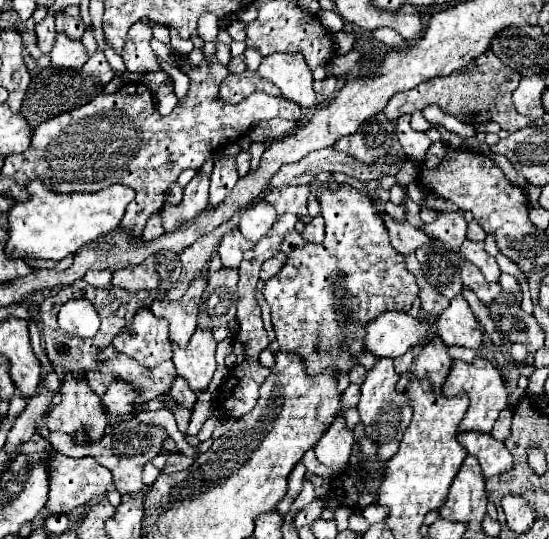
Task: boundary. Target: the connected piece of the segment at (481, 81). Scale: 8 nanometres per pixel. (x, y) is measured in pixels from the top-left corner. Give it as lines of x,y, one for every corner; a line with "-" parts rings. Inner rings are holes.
492,50
478,56
474,70
456,70
454,74
446,78
432,78
430,82
422,82
414,86
414,90
408,90
404,94
396,94
388,100
386,108
382,110
388,120
398,120
402,114
412,114
414,110
422,110
428,104
440,104
448,114
460,118
462,122
468,122
472,126
494,120
500,124
500,128
508,132
522,130
530,124
530,120
522,118
522,114
516,112
510,94
516,90
520,82
520,72
512,70
504,62
500,62

